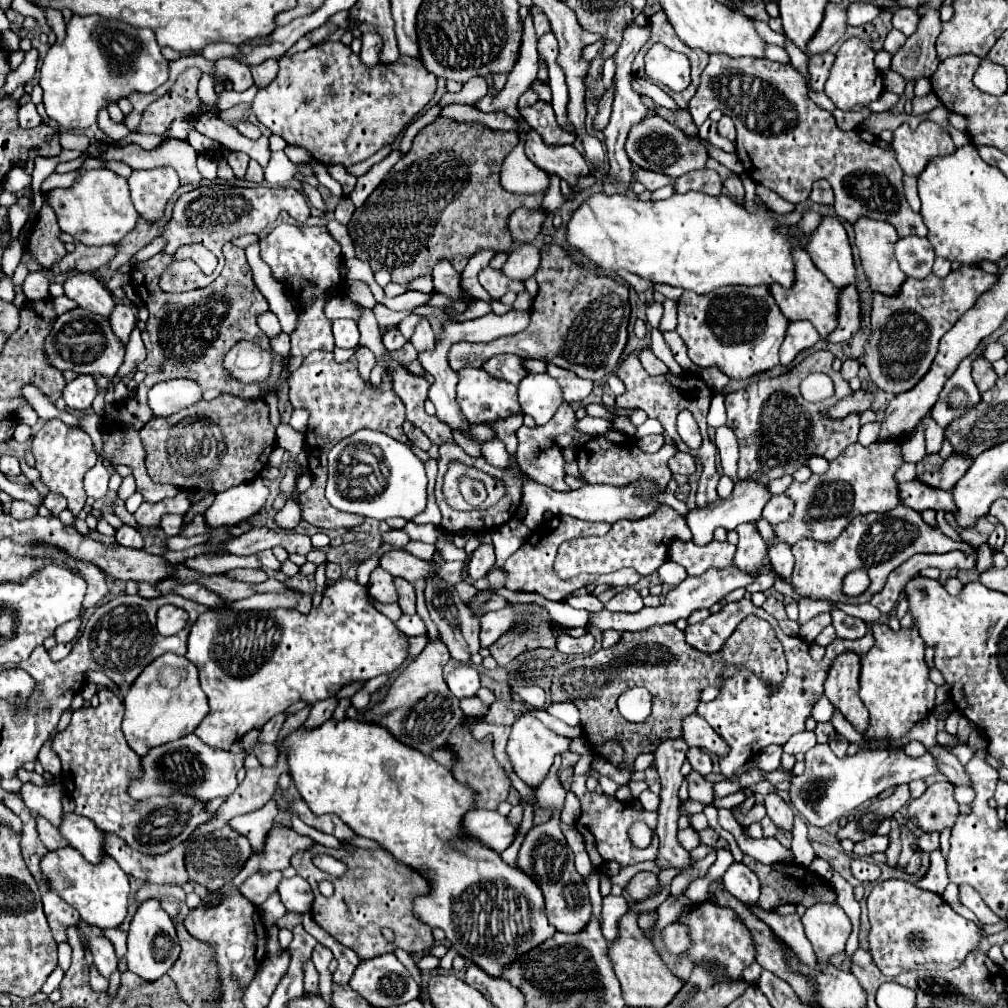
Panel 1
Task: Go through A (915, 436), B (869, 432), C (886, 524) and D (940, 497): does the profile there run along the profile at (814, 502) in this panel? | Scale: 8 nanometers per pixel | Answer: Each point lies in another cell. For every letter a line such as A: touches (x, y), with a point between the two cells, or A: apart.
A: touches (901, 450)
B: touches (868, 445)
C: touches (844, 527)
D: touches (899, 494)

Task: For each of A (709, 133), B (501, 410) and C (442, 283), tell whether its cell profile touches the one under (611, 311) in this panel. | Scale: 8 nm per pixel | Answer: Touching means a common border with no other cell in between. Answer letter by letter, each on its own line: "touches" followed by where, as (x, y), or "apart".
A: apart
B: touches (469, 366)
C: apart

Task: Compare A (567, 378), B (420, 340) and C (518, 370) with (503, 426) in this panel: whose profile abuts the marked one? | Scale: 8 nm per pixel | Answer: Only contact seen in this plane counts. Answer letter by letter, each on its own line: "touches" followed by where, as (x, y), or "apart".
A: apart
B: apart
C: apart

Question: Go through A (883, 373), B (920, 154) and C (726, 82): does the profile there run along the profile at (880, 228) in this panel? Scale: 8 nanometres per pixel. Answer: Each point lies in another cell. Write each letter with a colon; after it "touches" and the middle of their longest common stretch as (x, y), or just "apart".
A: touches (892, 295)
B: apart
C: touches (880, 220)

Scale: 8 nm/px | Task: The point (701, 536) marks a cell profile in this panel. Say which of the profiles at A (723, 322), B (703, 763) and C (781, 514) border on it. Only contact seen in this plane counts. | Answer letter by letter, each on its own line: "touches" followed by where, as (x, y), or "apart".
A: apart
B: apart
C: touches (764, 506)

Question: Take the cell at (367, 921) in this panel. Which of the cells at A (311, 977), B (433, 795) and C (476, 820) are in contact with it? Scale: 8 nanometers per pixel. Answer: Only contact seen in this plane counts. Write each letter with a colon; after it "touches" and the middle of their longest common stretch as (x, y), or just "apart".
A: apart
B: touches (420, 876)
C: apart

